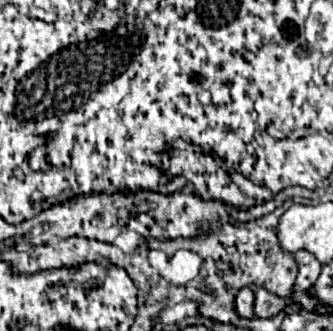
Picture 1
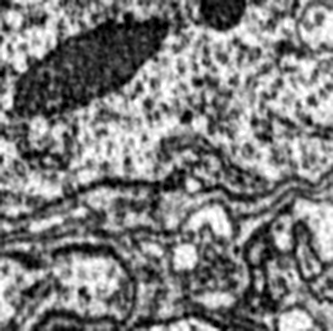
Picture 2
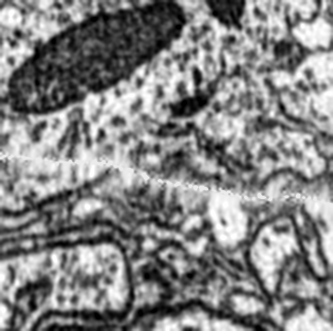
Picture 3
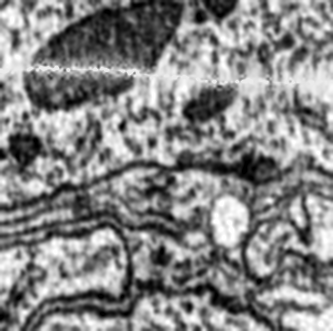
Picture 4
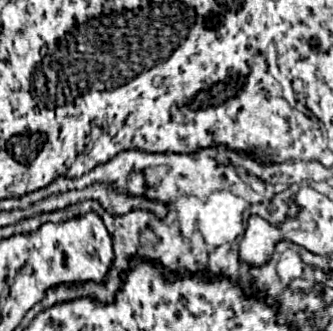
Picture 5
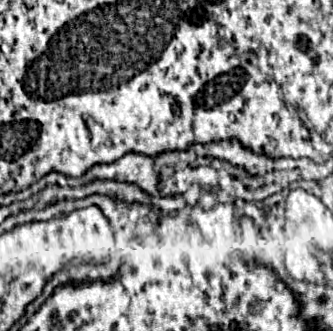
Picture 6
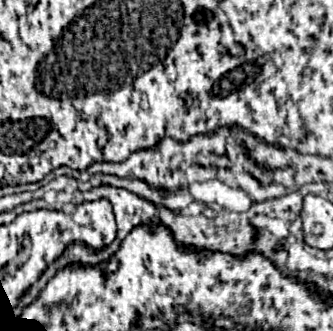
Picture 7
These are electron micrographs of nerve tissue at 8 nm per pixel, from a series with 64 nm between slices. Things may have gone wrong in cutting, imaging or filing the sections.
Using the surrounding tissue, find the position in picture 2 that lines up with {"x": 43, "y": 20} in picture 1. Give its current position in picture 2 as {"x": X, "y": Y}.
{"x": 44, "y": 22}

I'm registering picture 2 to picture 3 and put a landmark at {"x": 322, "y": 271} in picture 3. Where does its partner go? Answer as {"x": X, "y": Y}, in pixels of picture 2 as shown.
{"x": 311, "y": 266}

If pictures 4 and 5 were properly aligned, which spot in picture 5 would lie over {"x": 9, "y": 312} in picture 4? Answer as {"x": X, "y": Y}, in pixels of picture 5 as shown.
{"x": 3, "y": 316}

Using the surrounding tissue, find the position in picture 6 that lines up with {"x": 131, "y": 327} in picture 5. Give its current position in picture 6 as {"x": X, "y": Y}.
{"x": 138, "y": 324}

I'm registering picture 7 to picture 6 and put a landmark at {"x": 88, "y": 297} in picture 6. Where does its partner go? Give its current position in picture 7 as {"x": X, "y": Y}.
{"x": 82, "y": 295}

